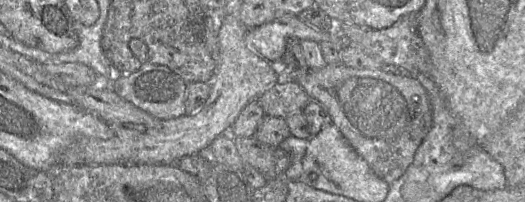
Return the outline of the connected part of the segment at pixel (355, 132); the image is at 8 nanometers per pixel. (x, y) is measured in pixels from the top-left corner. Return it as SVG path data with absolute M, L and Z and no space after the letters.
M342 63L339 65L326 65L324 68L318 70L309 69L303 76L297 78L297 82L307 92L311 99L319 101L328 109L333 124L342 131L351 146L368 163L374 173L388 184L391 184L404 175L408 167L412 164L416 151L432 126L432 109L428 94L417 78L410 74L395 74L381 69L355 69Z

